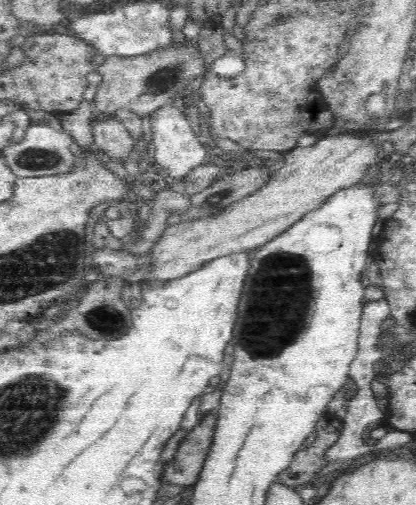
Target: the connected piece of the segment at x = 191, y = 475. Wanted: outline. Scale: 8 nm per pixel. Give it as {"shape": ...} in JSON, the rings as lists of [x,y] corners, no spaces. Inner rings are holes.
{"shape":[[[208,412],[204,418],[199,420],[194,428],[188,430],[181,440],[173,460],[163,467],[161,478],[163,478],[166,483],[170,485],[182,485],[185,487],[189,485],[194,486],[196,482],[198,482],[204,461],[212,446],[217,418],[218,416],[215,412]]]}

